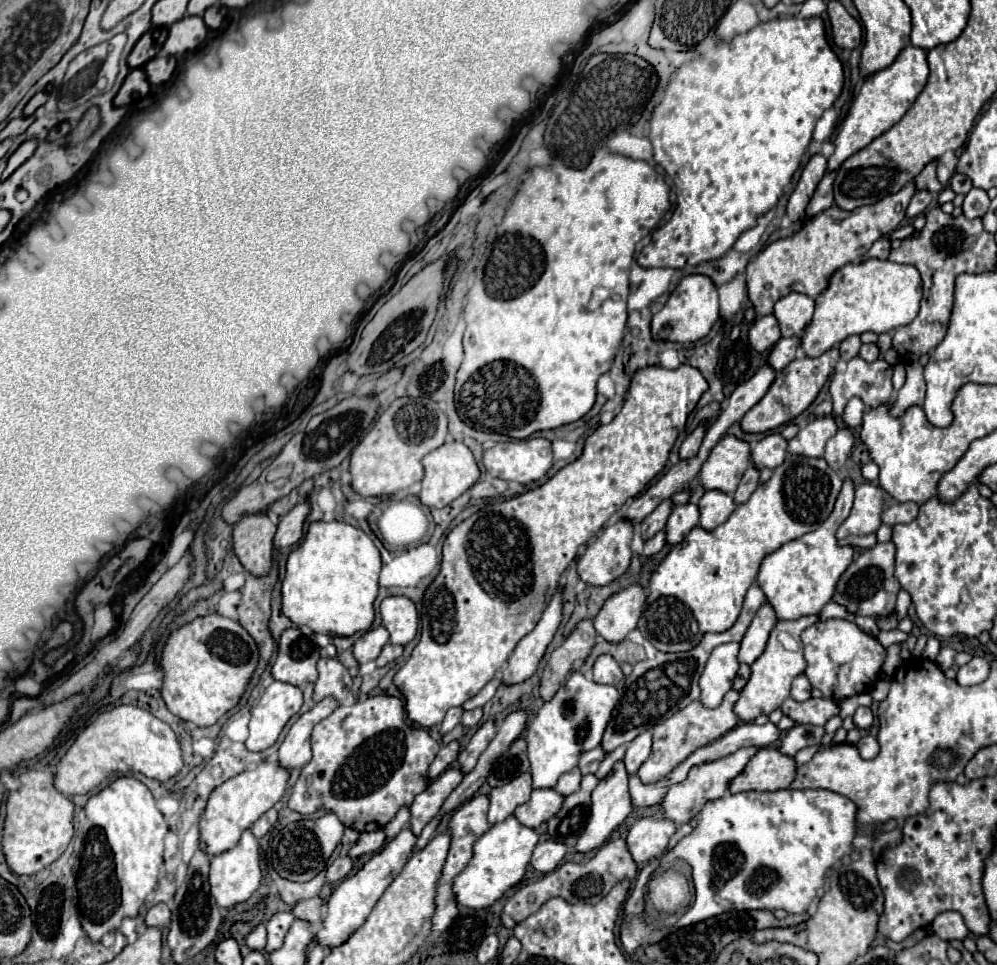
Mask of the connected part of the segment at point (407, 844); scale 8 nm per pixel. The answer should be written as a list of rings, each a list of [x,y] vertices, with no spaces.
[[[403,828],[391,842],[387,842],[381,852],[375,852],[355,874],[347,876],[331,894],[329,902],[327,902],[327,916],[321,924],[321,928],[317,930],[315,942],[323,944],[325,948],[335,948],[339,944],[343,944],[349,934],[353,930],[357,930],[369,916],[369,912],[373,910],[373,906],[377,904],[377,900],[381,898],[381,894],[387,890],[387,886],[393,882],[393,878],[403,870],[403,866],[407,864],[407,860],[413,854],[413,846],[417,842],[417,836],[413,834],[411,828]]]

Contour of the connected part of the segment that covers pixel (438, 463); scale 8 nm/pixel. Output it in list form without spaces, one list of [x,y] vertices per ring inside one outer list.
[[[445,442],[443,446],[439,446],[437,450],[429,452],[423,458],[423,466],[425,466],[425,476],[421,482],[419,500],[429,508],[447,506],[455,498],[459,498],[467,488],[471,488],[479,478],[479,468],[475,464],[475,458],[463,442]]]

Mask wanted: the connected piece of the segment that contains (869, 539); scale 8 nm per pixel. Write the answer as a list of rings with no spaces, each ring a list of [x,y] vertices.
[[[867,534],[867,536],[849,536],[839,540],[838,544],[840,546],[850,545],[855,548],[869,549],[869,546],[873,548],[877,544],[877,540],[875,540],[875,534]]]

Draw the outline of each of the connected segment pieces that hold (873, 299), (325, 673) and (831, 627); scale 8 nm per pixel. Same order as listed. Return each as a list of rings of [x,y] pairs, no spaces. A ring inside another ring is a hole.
[[[879,258],[849,262],[829,276],[827,288],[815,298],[813,320],[801,334],[801,350],[813,358],[851,334],[863,334],[867,330],[881,334],[905,326],[917,316],[921,296],[921,276],[915,266]]]
[[[321,658],[317,670],[319,670],[319,678],[315,682],[313,700],[321,702],[323,698],[335,698],[339,704],[343,704],[353,684],[347,668],[335,658]]]
[[[821,620],[801,632],[801,642],[805,646],[807,660],[805,674],[813,688],[819,688],[825,698],[841,700],[869,690],[885,660],[885,648],[877,638],[869,636],[849,620]]]

